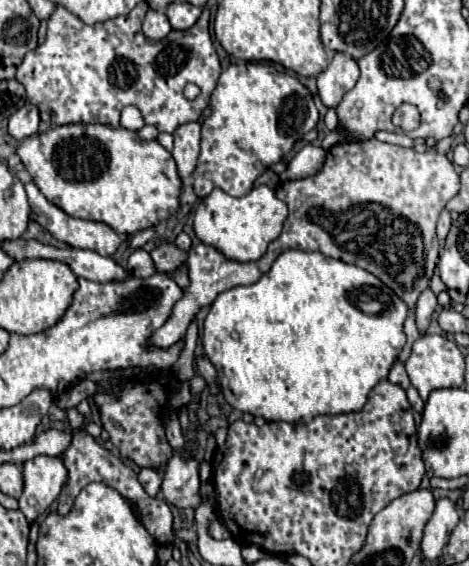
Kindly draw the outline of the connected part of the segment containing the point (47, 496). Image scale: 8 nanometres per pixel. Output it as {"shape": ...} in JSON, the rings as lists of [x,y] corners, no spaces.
{"shape":[[[40,455],[24,463],[24,491],[18,503],[28,523],[34,523],[60,497],[64,479],[68,471],[60,457]]]}

